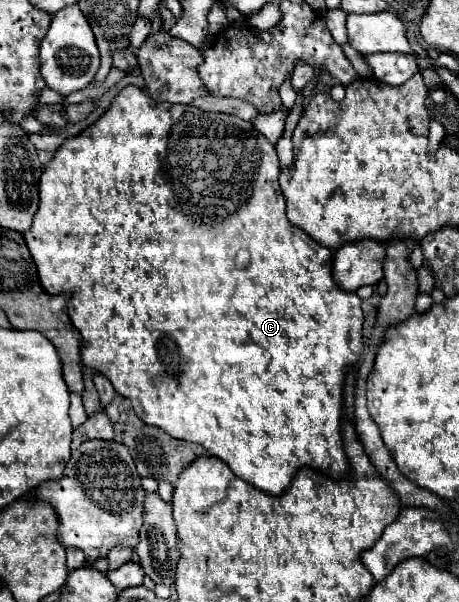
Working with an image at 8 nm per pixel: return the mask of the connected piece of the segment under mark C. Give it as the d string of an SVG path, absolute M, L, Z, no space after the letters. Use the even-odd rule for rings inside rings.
M131 84L125 86L95 124L67 138L55 150L53 160L43 166L39 208L31 230L25 232L23 238L37 264L45 292L67 296L69 318L83 338L83 364L105 374L115 390L133 402L133 410L143 422L163 428L173 438L201 444L211 456L229 464L239 478L269 494L281 494L289 488L293 474L303 466L323 470L333 478L343 478L341 474L349 470L339 420L343 414L345 368L357 364L363 354L361 300L355 292L343 292L333 282L331 250L313 242L309 234L287 220L285 198L279 188L275 146L259 134L251 122L221 112L203 112L193 104L159 104L151 100L145 90Z

